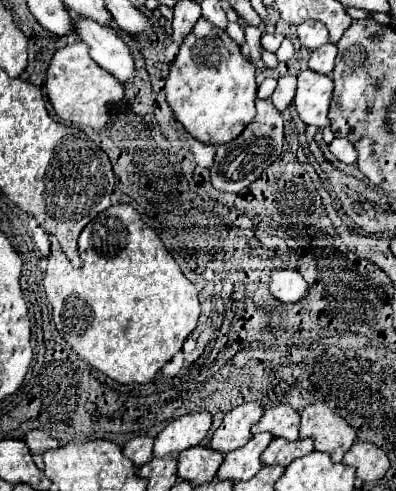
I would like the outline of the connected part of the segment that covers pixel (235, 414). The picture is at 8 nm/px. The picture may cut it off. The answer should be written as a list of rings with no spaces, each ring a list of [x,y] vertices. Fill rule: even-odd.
[[[247,402],[233,408],[229,414],[225,414],[221,426],[211,436],[209,448],[223,454],[241,448],[245,442],[249,442],[251,426],[257,424],[261,416],[263,416],[263,408],[255,402]]]

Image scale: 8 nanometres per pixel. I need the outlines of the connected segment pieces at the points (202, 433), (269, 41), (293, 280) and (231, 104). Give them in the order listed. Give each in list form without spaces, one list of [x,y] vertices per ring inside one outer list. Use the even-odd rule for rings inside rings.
[[[207,412],[185,414],[181,418],[173,420],[155,438],[153,456],[167,456],[167,454],[177,454],[187,448],[193,448],[193,446],[201,444],[201,440],[207,436],[209,428],[211,428],[211,416]]]
[[[263,34],[261,38],[261,46],[267,50],[267,52],[277,52],[279,44],[283,42],[283,34]]]
[[[273,268],[269,274],[269,290],[271,294],[285,304],[299,302],[307,294],[307,284],[299,272],[289,268]]]
[[[205,18],[195,24],[193,32],[181,44],[169,70],[165,92],[177,122],[203,144],[227,144],[255,118],[255,66],[241,54],[241,48],[227,32],[207,24]]]

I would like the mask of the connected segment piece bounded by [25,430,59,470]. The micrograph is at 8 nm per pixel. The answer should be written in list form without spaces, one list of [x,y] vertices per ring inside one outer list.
[[[31,430],[25,438],[25,444],[27,448],[31,450],[31,456],[35,458],[35,464],[43,470],[43,460],[41,456],[47,452],[47,450],[53,450],[59,446],[57,440],[53,440],[47,432],[41,432],[41,430]]]

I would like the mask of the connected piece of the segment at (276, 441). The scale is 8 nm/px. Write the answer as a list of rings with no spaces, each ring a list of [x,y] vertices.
[[[273,438],[267,450],[261,456],[261,462],[267,464],[279,464],[279,466],[289,466],[295,458],[301,458],[305,454],[313,452],[313,440],[295,440],[287,442],[283,438]]]

